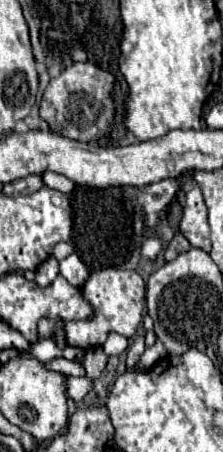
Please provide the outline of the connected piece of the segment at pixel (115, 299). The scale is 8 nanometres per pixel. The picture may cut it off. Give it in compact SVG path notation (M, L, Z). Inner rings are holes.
M116 266L99 269L83 284L83 296L93 306L95 316L91 320L69 322L65 326L69 346L95 348L107 340L107 334L111 330L117 330L125 338L131 338L137 332L137 326L141 322L141 312L145 306L145 282L135 270L125 270Z

